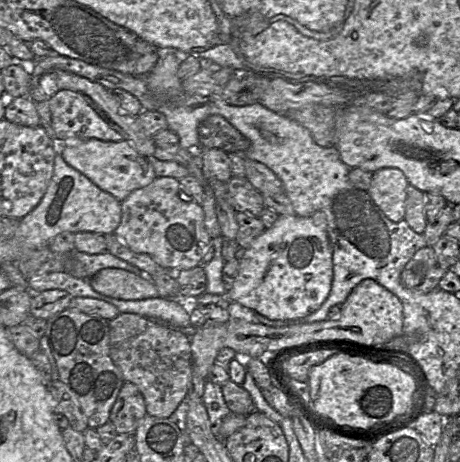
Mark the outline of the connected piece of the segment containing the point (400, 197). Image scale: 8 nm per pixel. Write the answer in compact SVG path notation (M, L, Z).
M382 168L373 173L367 192L389 220L399 222L405 217L408 185L400 169Z

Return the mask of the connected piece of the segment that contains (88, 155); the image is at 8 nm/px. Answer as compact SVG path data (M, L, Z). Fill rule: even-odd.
M89 139L65 141L59 145L59 153L69 166L85 175L97 187L110 193L120 202L131 192L149 185L156 178L149 159L140 155L125 140L111 142Z

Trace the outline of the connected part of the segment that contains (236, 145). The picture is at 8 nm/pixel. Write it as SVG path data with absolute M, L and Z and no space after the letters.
M213 114L206 117L198 127L201 147L218 148L226 153L245 152L251 145L224 117Z

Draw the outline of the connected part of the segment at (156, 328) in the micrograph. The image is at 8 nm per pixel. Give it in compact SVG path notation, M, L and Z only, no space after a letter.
M120 313L109 321L109 326L110 357L121 370L124 380L139 388L144 397L148 415L157 418L169 418L187 397L193 375L189 334L181 329L133 313Z

